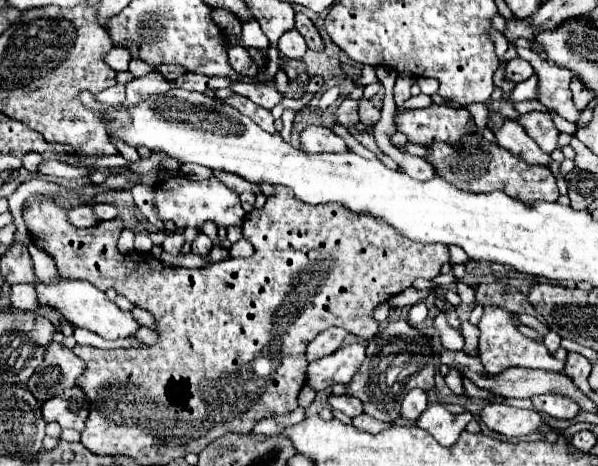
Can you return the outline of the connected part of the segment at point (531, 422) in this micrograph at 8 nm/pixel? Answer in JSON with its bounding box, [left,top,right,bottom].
[480,403,544,437]

